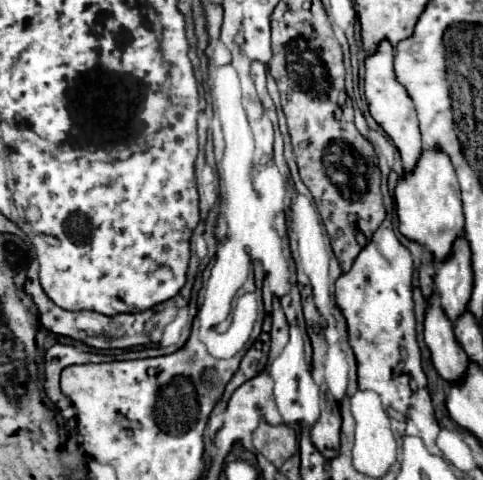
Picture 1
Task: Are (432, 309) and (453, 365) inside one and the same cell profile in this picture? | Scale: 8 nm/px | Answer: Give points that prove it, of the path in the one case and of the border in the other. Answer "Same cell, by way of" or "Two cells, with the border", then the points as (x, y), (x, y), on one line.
Same cell, by way of (443, 357)

